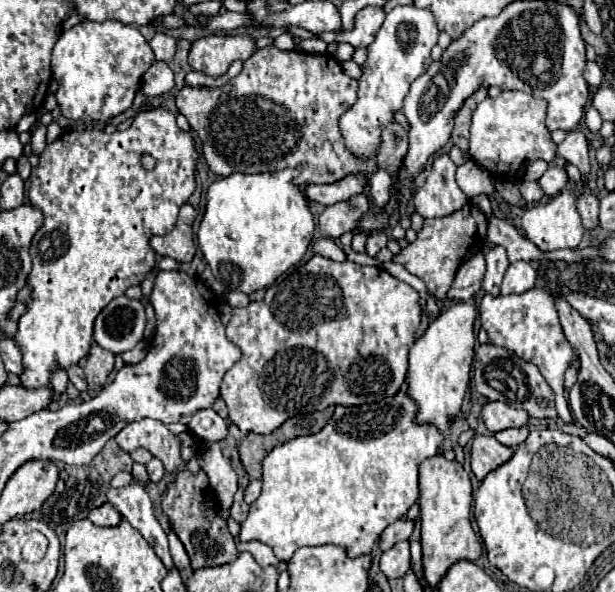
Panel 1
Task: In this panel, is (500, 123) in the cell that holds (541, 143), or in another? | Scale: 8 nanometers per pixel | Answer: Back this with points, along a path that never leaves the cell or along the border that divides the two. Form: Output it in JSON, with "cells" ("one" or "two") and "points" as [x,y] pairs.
{"cells":"one","points":[[534,128]]}

